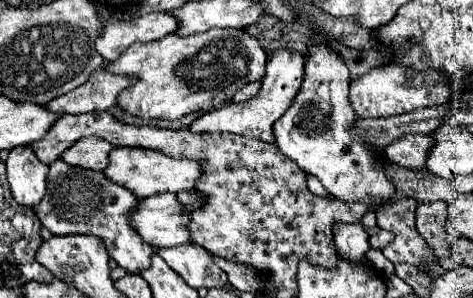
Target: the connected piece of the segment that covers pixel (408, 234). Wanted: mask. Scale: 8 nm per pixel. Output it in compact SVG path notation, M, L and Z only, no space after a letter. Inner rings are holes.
M397 193L391 201L375 209L377 225L395 235L395 241L383 249L383 255L393 263L409 263L419 271L427 271L429 263L435 263L433 249L415 229L417 203Z

